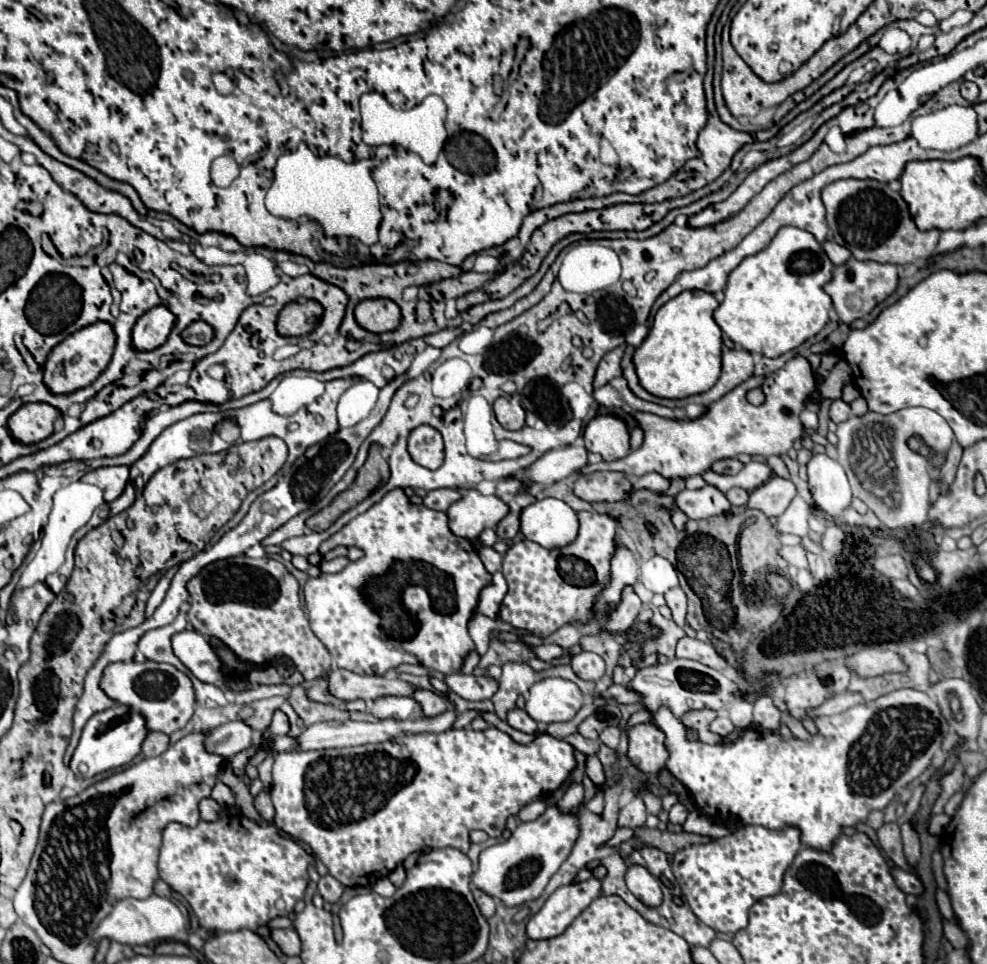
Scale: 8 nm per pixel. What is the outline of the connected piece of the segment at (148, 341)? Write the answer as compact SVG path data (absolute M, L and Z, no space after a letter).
M166 305L152 307L138 319L134 327L134 333L132 333L134 347L140 351L152 351L160 347L168 339L174 323L176 323L176 317Z

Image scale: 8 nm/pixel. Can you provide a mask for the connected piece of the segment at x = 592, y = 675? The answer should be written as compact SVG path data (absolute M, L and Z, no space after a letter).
M584 651L572 659L572 669L580 679L598 681L604 675L606 665L604 665L604 659L600 655Z

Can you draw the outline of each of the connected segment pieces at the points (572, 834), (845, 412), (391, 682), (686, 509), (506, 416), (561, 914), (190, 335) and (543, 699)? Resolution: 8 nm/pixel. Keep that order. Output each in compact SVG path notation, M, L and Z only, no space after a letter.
M548 807L546 813L540 815L536 821L520 823L512 831L510 839L486 847L480 853L478 867L472 871L470 883L508 907L518 907L534 901L544 891L548 879L570 855L576 837L578 827L574 813L560 813L556 807Z
M836 399L836 401L832 403L832 407L830 407L830 419L832 419L836 425L842 423L842 421L846 421L850 415L852 415L852 413L850 413L850 405L844 403L842 399Z
M334 669L330 675L330 691L334 697L342 701L354 701L364 699L368 703L380 699L380 697L412 697L418 689L412 683L400 681L392 675L376 677L376 675L356 675L346 669Z
M706 485L698 491L684 489L674 497L674 505L688 517L688 519L708 519L720 513L730 511L730 501L720 493L716 487Z
M498 397L494 401L494 413L498 423L508 431L524 427L524 409L520 405L512 405L506 397Z
M594 877L556 889L542 905L542 909L528 919L526 937L534 941L558 937L598 895L600 881Z
M196 321L190 327L186 327L186 331L182 333L182 339L190 345L206 345L208 341L212 341L214 337L214 329L204 323L204 321Z
M546 677L530 687L526 713L538 723L570 721L582 707L584 695L576 683L560 677Z

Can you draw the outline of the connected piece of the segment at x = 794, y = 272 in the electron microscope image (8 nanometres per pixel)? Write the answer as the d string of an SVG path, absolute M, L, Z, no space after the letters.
M782 227L764 251L746 257L730 273L726 297L714 311L714 321L746 351L780 357L818 335L830 321L832 299L824 293L824 285L832 279L832 269L834 263L812 233Z

